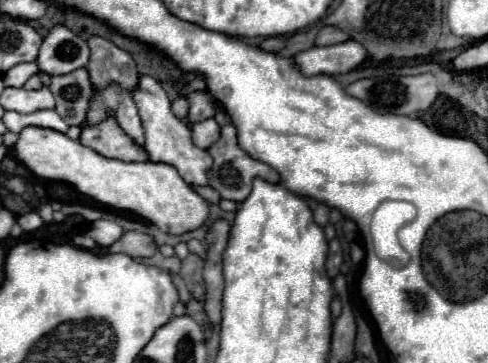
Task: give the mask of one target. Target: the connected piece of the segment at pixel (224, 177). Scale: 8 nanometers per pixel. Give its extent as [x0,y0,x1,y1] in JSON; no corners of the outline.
[209,124,281,202]

